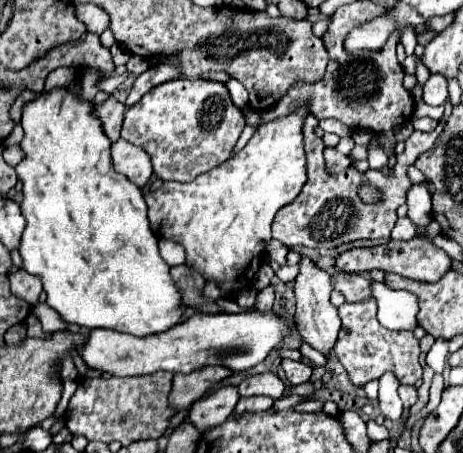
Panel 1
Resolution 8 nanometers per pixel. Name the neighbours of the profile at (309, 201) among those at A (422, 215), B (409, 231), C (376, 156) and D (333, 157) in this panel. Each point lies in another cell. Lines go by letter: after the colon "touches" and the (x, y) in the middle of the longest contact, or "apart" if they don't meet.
A: touches (406, 192)
B: touches (393, 227)
C: touches (376, 169)
D: touches (326, 165)

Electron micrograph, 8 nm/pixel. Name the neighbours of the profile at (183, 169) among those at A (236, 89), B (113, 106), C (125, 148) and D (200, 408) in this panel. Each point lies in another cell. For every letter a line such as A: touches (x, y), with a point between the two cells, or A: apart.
A: touches (231, 98)
B: touches (122, 121)
C: touches (143, 149)
D: apart

